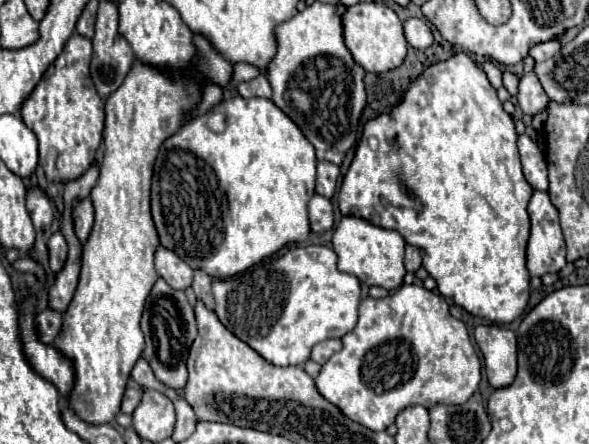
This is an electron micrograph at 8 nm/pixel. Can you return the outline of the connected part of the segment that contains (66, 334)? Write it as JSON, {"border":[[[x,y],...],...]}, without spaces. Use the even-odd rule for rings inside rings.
{"border":[[[193,35],[193,41],[197,47],[193,67],[199,77],[171,79],[167,73],[151,65],[145,65],[141,61],[135,61],[131,73],[127,75],[127,81],[123,81],[123,85],[105,103],[107,119],[103,131],[103,161],[99,167],[97,185],[91,191],[91,201],[95,207],[95,225],[87,243],[83,245],[83,267],[81,267],[79,285],[63,315],[63,327],[53,341],[53,347],[73,363],[75,371],[75,383],[67,395],[69,407],[75,411],[75,415],[81,421],[91,425],[111,423],[119,415],[127,379],[131,375],[135,361],[141,357],[143,351],[141,313],[145,307],[145,299],[153,283],[157,281],[153,257],[159,245],[159,237],[155,233],[155,225],[151,221],[151,207],[149,207],[151,177],[153,177],[157,151],[163,145],[163,141],[181,127],[183,113],[191,113],[199,103],[201,81],[213,81],[225,87],[233,73],[233,65],[227,59],[223,59],[205,37]]]}

